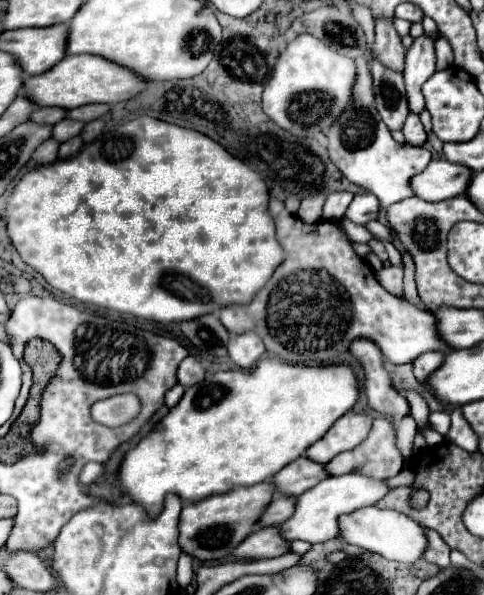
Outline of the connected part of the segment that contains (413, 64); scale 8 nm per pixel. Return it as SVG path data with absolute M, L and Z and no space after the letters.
M422 35L414 39L414 45L406 51L406 67L404 67L406 95L408 95L408 107L416 115L424 111L424 97L420 89L430 79L430 75L434 75L436 71L434 41L436 39Z

